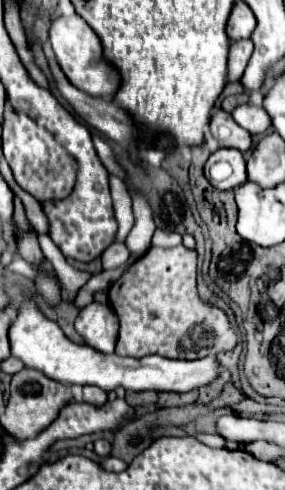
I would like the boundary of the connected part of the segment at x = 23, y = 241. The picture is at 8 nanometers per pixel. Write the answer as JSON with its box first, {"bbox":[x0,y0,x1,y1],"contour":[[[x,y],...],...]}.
{"bbox":[19,232,45,264],"contour":[[[19,232],[19,254],[23,260],[27,260],[29,264],[43,264],[45,262],[45,256],[37,244],[37,234],[31,232],[31,234],[23,234]]]}

